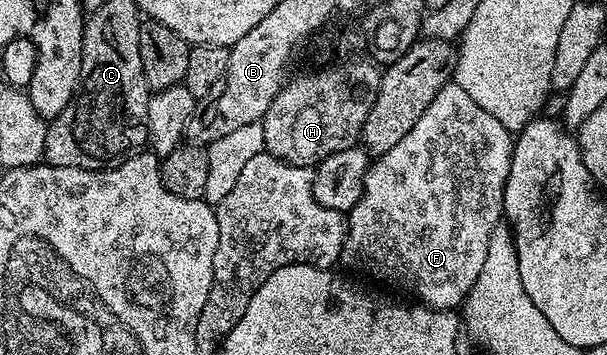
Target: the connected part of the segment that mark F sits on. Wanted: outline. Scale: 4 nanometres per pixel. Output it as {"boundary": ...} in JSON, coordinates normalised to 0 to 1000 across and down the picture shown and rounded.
{"boundary":[[[746,228],[731,239],[718,273],[712,273],[712,296],[699,307],[692,341],[672,363],[672,375],[639,431],[621,439],[603,473],[600,499],[600,532],[593,566],[573,600],[570,631],[570,676],[565,685],[562,749],[578,752],[583,763],[591,763],[596,775],[605,775],[610,786],[618,786],[623,797],[644,797],[649,808],[657,808],[662,820],[671,820],[675,831],[684,831],[687,851],[697,865],[710,865],[713,876],[748,876],[759,868],[768,848],[768,828],[784,803],[784,780],[791,780],[791,758],[797,746],[797,724],[804,724],[804,679],[811,668],[814,648],[824,637],[830,617],[827,569],[830,566],[830,532],[837,510],[837,476],[840,473],[840,431],[843,423],[843,372],[811,318],[791,307],[778,273],[758,239]]]}

